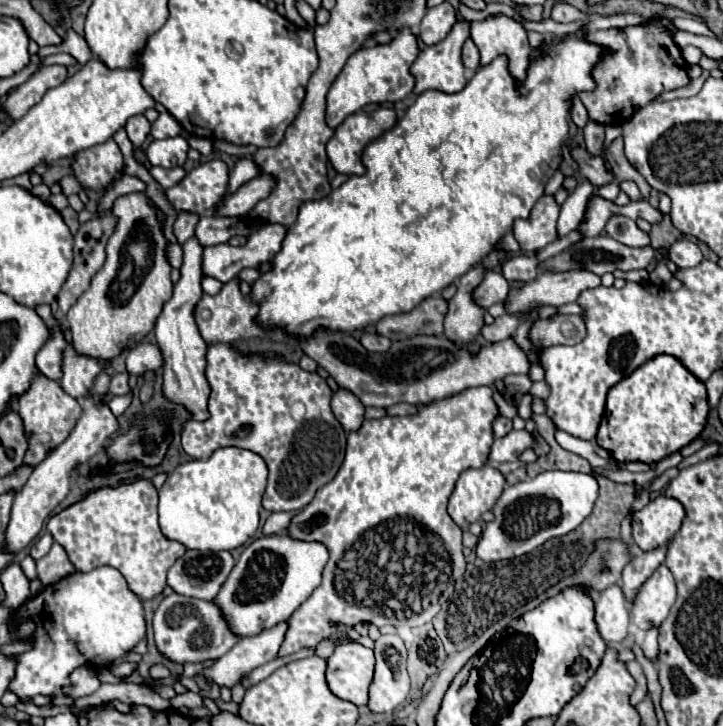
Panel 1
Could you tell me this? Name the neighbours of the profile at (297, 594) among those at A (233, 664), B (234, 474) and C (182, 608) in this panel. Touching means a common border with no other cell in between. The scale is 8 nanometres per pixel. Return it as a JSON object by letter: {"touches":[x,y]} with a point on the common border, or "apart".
{"A":{"touches":[262,630]},"B":{"touches":[248,542]},"C":{"touches":[225,619]}}

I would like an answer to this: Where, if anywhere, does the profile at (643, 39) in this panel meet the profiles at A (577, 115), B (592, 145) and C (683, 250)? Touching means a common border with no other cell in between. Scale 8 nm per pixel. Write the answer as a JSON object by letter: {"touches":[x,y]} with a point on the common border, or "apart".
{"A":{"touches":[583,106]},"B":{"touches":[597,122]},"C":"apart"}

